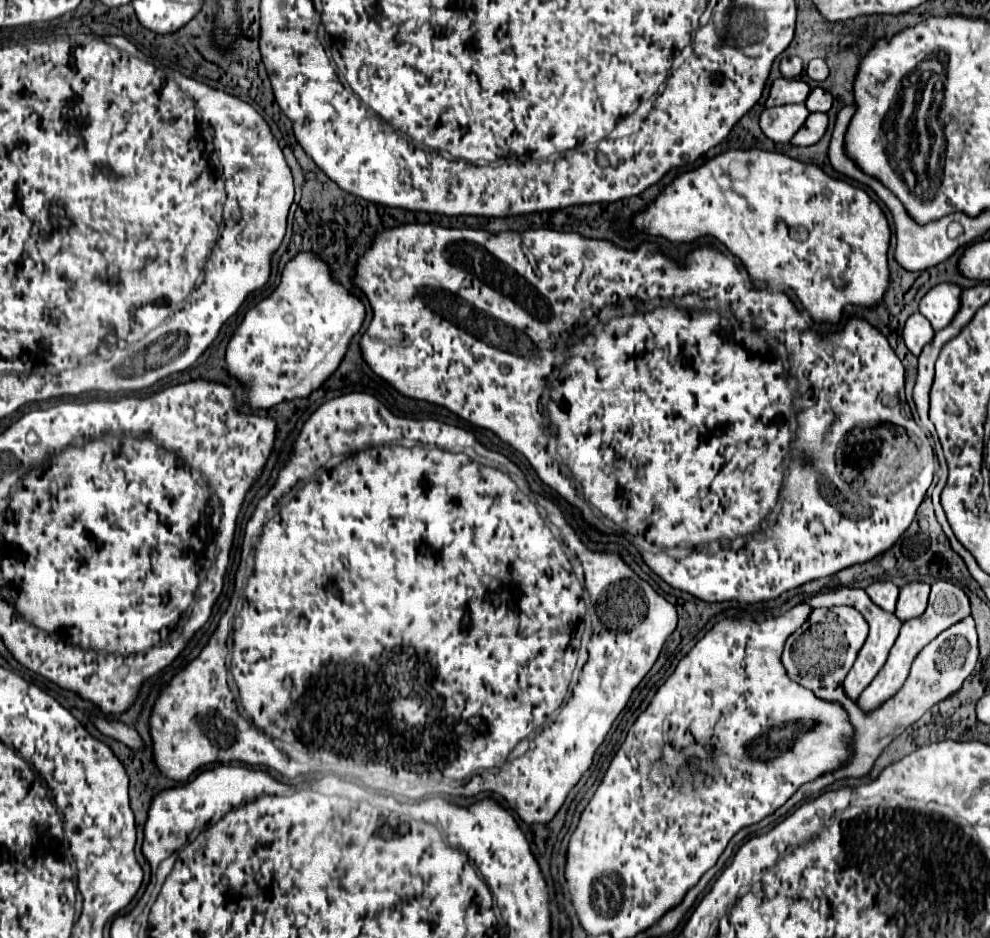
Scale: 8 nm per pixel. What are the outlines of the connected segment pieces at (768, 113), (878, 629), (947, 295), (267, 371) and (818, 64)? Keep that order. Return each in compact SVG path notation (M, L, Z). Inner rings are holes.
M804 104L766 108L760 116L760 128L770 140L786 144L802 128L808 116L810 112Z
M842 586L842 588L836 588L836 590L828 590L828 592L824 592L824 594L814 594L814 596L806 598L806 604L814 606L814 608L820 608L820 606L830 608L830 606L836 606L836 604L848 604L848 606L854 606L854 608L866 618L866 622L868 622L868 626L870 626L868 642L866 642L866 644L862 646L862 650L858 652L858 658L856 658L852 670L848 672L848 676L846 676L846 680L844 680L846 694L848 694L852 700L856 700L856 698L862 694L862 690L874 680L874 676L880 672L880 668L884 666L884 662L886 662L886 658L888 658L888 652L890 652L890 648L892 648L892 644L894 644L894 640L896 640L896 636L898 636L898 630L900 630L902 622L898 620L896 614L882 612L882 608L878 608L878 606L870 600L870 596L866 596L866 592L864 592L862 588L846 588L846 586Z
M938 284L920 300L920 314L928 318L934 330L946 328L960 306L960 288L954 284Z
M298 252L282 270L282 282L256 308L248 310L226 348L226 372L246 390L244 404L254 410L306 398L342 364L350 340L360 332L366 308L346 290L314 252Z
M820 58L812 60L812 62L808 64L806 72L808 72L808 76L810 76L812 80L818 80L818 82L826 80L826 76L828 76L828 68L826 68L826 62L824 62L824 60L820 60Z

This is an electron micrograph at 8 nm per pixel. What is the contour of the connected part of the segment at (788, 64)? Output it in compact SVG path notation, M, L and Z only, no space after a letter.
M782 58L780 72L784 78L798 78L802 72L802 60L800 58Z

